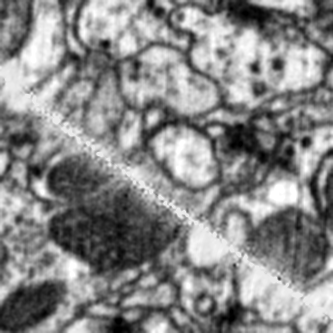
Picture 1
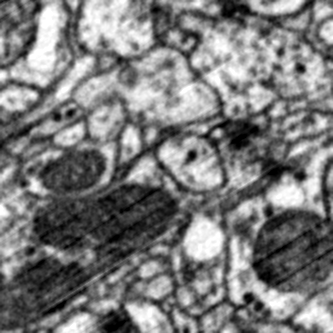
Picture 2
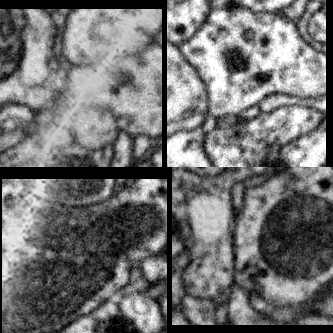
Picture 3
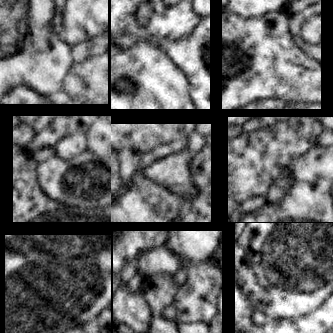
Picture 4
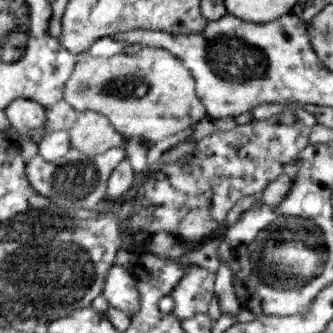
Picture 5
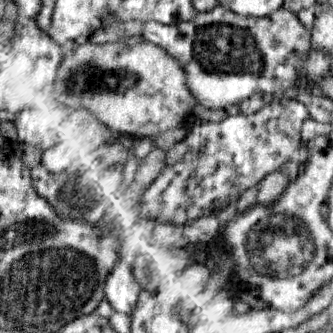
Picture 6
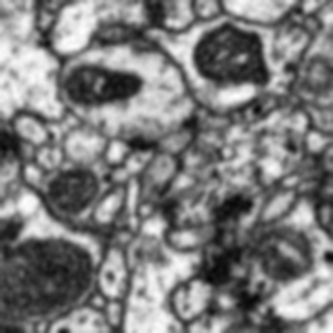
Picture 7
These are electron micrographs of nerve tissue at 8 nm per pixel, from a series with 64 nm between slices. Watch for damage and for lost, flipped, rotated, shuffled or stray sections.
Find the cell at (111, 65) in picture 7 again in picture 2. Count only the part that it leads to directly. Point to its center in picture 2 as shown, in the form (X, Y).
(161, 88)

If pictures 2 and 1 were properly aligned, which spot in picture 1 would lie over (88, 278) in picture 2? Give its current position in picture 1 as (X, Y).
(94, 282)

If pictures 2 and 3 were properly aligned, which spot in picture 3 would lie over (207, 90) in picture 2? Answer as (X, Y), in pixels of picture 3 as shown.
(203, 83)

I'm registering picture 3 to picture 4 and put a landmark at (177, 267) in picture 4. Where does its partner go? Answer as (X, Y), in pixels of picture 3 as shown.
(184, 244)

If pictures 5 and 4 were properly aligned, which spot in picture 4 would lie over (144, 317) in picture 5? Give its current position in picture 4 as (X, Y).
(146, 325)

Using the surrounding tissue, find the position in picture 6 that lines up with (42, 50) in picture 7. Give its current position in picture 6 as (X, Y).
(36, 43)

